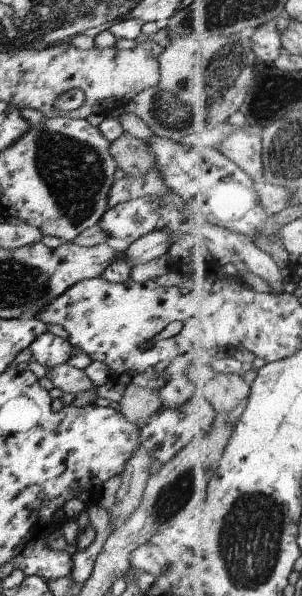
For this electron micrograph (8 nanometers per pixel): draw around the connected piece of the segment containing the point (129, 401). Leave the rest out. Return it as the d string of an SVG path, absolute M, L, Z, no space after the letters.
M128 384L118 404L119 412L140 429L149 415L163 406L163 401L158 392L153 392L145 385Z

